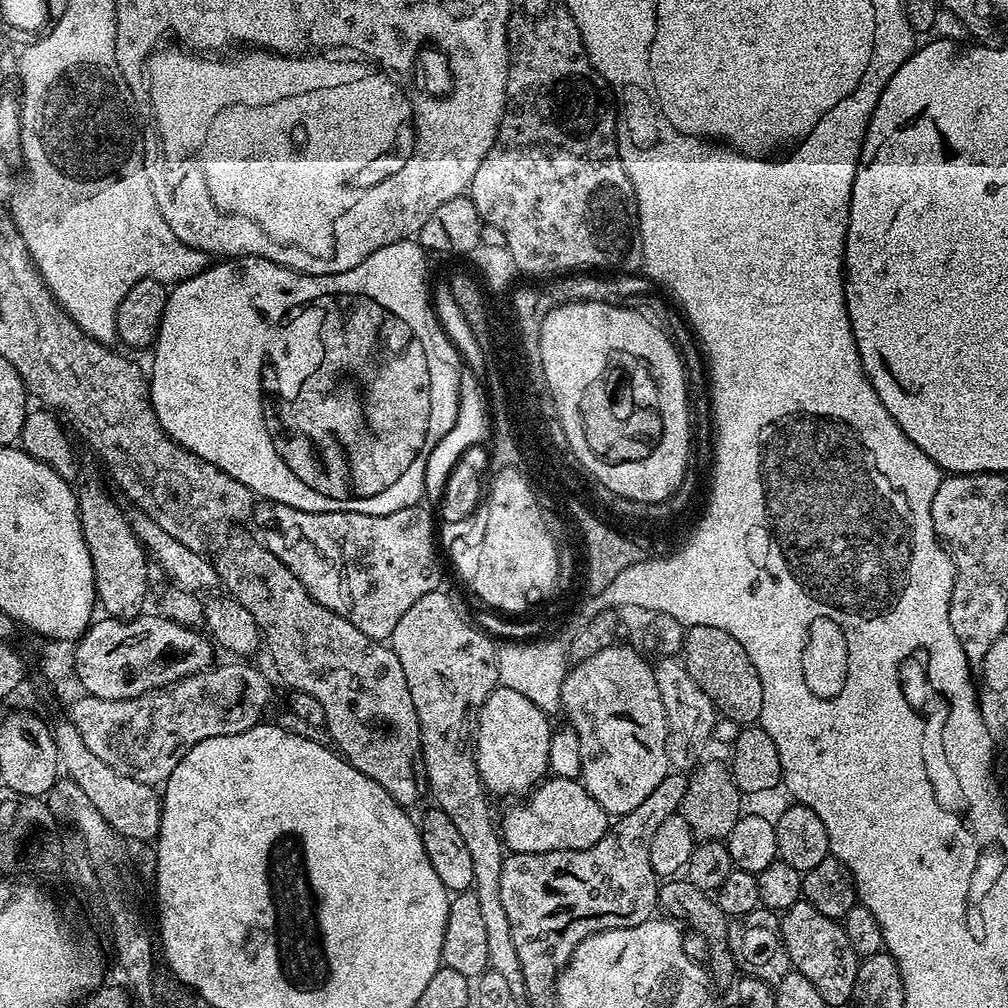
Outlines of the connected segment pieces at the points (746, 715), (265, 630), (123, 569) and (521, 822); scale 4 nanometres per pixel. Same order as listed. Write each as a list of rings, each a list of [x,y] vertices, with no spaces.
[[[691,626],[684,634],[682,663],[723,719],[725,716],[733,720],[736,726],[752,726],[759,721],[762,682],[758,678],[758,670],[754,670],[754,662],[750,662],[750,654],[746,654],[738,638],[730,638],[726,630],[718,630],[714,626]]]
[[[240,532],[230,537],[214,557],[223,590],[225,588],[228,591],[225,593],[231,599],[250,610],[250,618],[254,618],[260,628],[266,648],[268,644],[272,664],[277,674],[289,684],[289,689],[305,692],[322,702],[324,724],[335,751],[345,757],[354,770],[366,774],[366,778],[385,788],[400,803],[401,808],[412,810],[420,796],[420,788],[422,792],[422,784],[418,779],[420,727],[418,710],[414,710],[414,698],[410,698],[410,686],[406,686],[406,674],[402,674],[402,662],[398,662],[398,654],[394,654],[387,643],[371,640],[362,634],[362,630],[358,630],[358,626],[326,610],[326,606],[319,604],[308,593],[306,586],[298,582],[295,574],[253,536]]]
[[[88,484],[79,489],[78,503],[80,505],[80,525],[82,538],[86,538],[86,550],[90,550],[90,562],[94,566],[94,582],[96,583],[96,598],[101,609],[105,608],[107,615],[114,620],[131,620],[141,615],[144,599],[148,596],[150,581],[147,578],[149,557],[139,538],[131,528],[131,522],[126,512],[112,501],[112,496],[100,484]]]
[[[553,775],[537,784],[527,798],[513,804],[516,805],[498,820],[500,838],[509,853],[582,850],[598,843],[610,827],[608,812],[594,802],[579,779]]]

